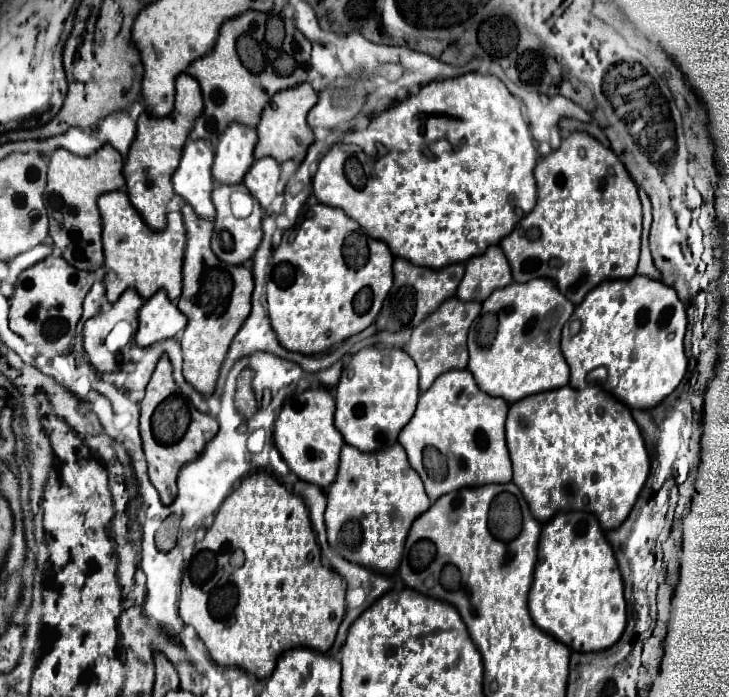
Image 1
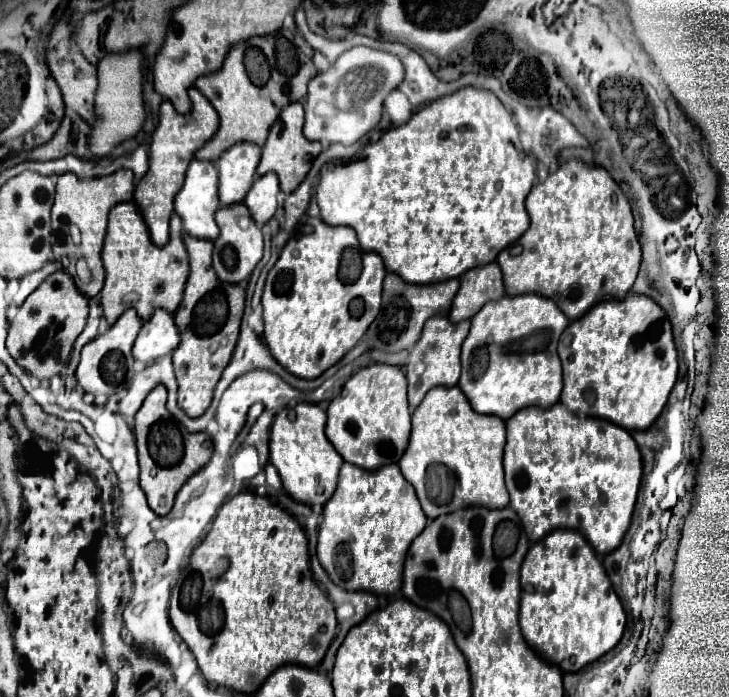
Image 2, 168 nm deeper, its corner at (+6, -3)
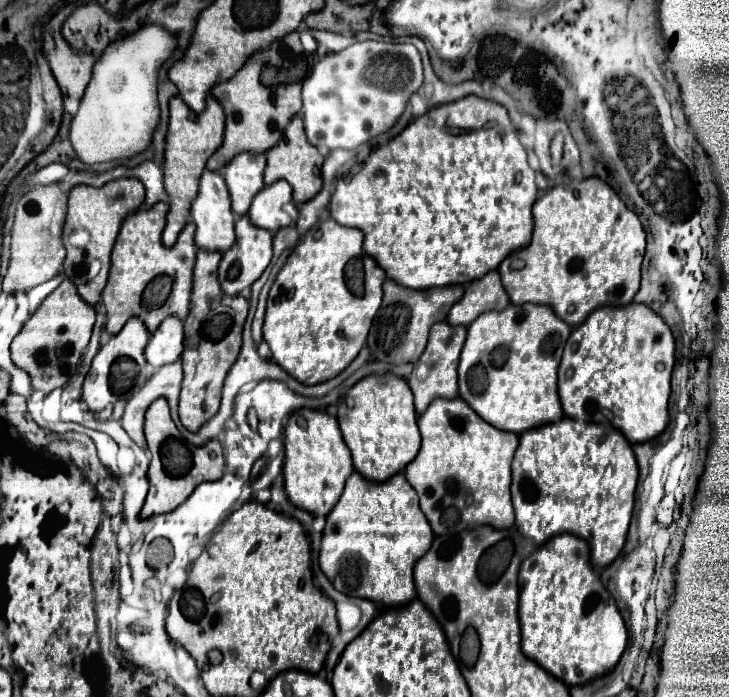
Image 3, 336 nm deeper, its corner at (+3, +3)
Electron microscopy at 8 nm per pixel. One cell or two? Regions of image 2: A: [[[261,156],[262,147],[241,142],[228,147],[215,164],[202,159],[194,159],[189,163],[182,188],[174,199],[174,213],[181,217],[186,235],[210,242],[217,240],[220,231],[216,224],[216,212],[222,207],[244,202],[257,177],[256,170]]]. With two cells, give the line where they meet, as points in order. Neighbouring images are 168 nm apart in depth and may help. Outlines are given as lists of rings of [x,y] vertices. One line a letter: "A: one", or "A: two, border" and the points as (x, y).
A: two, border (215, 164), (217, 168), (217, 192), (222, 206)

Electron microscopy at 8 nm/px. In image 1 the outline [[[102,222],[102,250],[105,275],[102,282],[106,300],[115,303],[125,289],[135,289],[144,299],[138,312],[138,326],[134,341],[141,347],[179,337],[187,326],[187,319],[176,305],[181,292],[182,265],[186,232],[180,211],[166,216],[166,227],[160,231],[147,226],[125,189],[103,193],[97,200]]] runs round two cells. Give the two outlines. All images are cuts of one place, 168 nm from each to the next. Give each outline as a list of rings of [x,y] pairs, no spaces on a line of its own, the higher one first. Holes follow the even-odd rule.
[[[125,189],[103,193],[97,200],[98,209],[102,222],[102,250],[104,255],[105,275],[102,282],[106,289],[106,300],[115,303],[125,289],[135,289],[146,300],[159,289],[167,292],[169,299],[178,300],[182,284],[182,265],[186,232],[180,211],[171,211],[166,216],[166,227],[160,231],[151,230],[147,226],[136,207],[133,207]]]
[[[159,289],[144,300],[139,309],[134,341],[141,347],[148,347],[162,339],[179,337],[186,326],[187,319],[176,302],[169,299],[164,289]]]

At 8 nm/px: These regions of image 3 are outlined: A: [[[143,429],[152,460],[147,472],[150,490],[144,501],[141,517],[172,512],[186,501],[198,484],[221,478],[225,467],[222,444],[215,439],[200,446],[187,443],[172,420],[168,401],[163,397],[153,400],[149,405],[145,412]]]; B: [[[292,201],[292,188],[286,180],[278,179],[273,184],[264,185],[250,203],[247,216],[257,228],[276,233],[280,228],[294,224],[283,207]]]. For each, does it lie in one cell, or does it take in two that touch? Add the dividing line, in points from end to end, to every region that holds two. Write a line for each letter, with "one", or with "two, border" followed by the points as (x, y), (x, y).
A: one
B: one

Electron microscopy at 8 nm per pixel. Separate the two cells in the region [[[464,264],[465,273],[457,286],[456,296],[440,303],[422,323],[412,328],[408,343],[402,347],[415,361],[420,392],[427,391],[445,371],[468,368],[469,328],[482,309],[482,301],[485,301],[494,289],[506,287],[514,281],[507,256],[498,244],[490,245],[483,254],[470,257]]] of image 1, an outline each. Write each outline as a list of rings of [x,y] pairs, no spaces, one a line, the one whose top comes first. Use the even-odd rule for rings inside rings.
[[[498,244],[490,245],[483,254],[470,257],[464,264],[464,277],[456,290],[461,301],[485,301],[494,289],[514,281],[507,256]]]
[[[456,296],[446,299],[427,315],[422,323],[412,328],[408,343],[402,347],[411,355],[418,369],[420,392],[427,391],[435,379],[451,369],[468,368],[469,328],[482,309],[482,302],[461,301]]]

